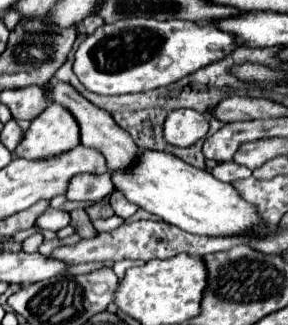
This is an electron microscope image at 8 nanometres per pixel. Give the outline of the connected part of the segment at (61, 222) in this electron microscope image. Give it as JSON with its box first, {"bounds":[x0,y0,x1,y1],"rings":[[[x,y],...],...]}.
{"bounds":[36,207,70,231],"rings":[[[48,207],[36,221],[36,227],[48,229],[48,231],[58,231],[66,225],[70,225],[70,213],[68,211],[58,211],[58,209],[52,209],[52,207]]]}

